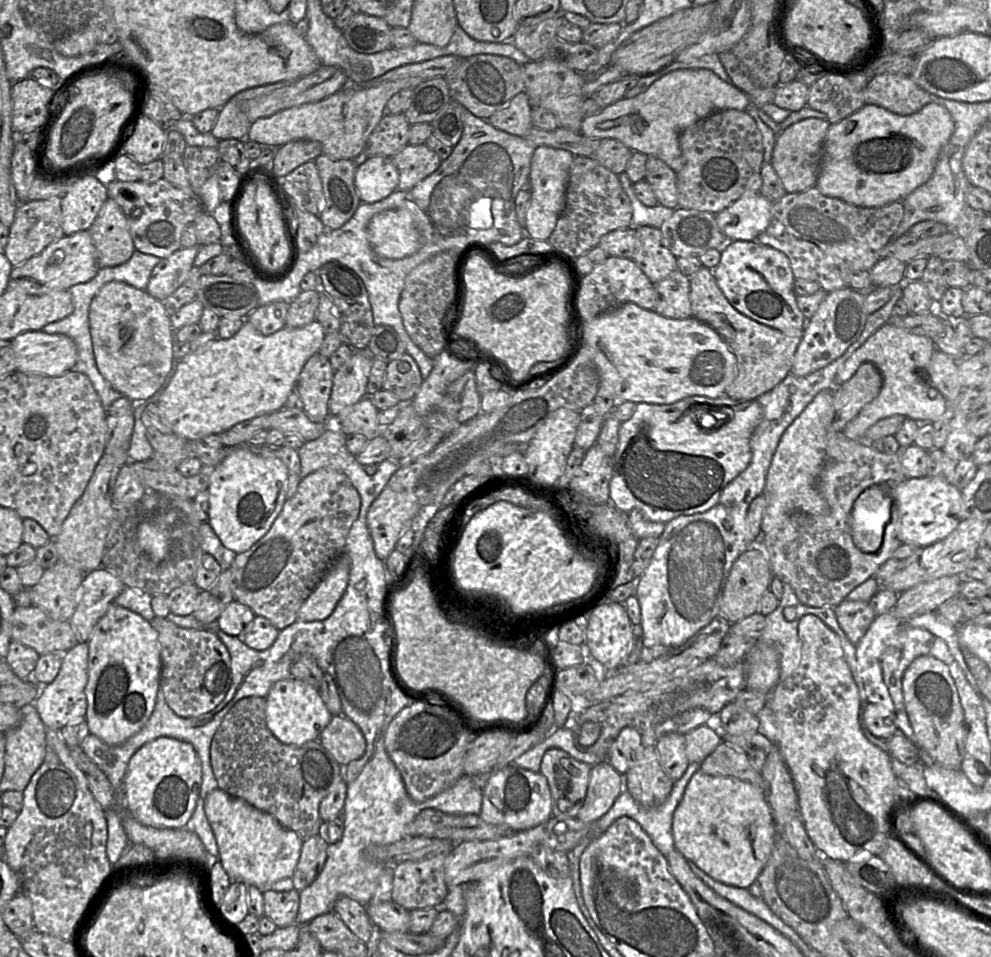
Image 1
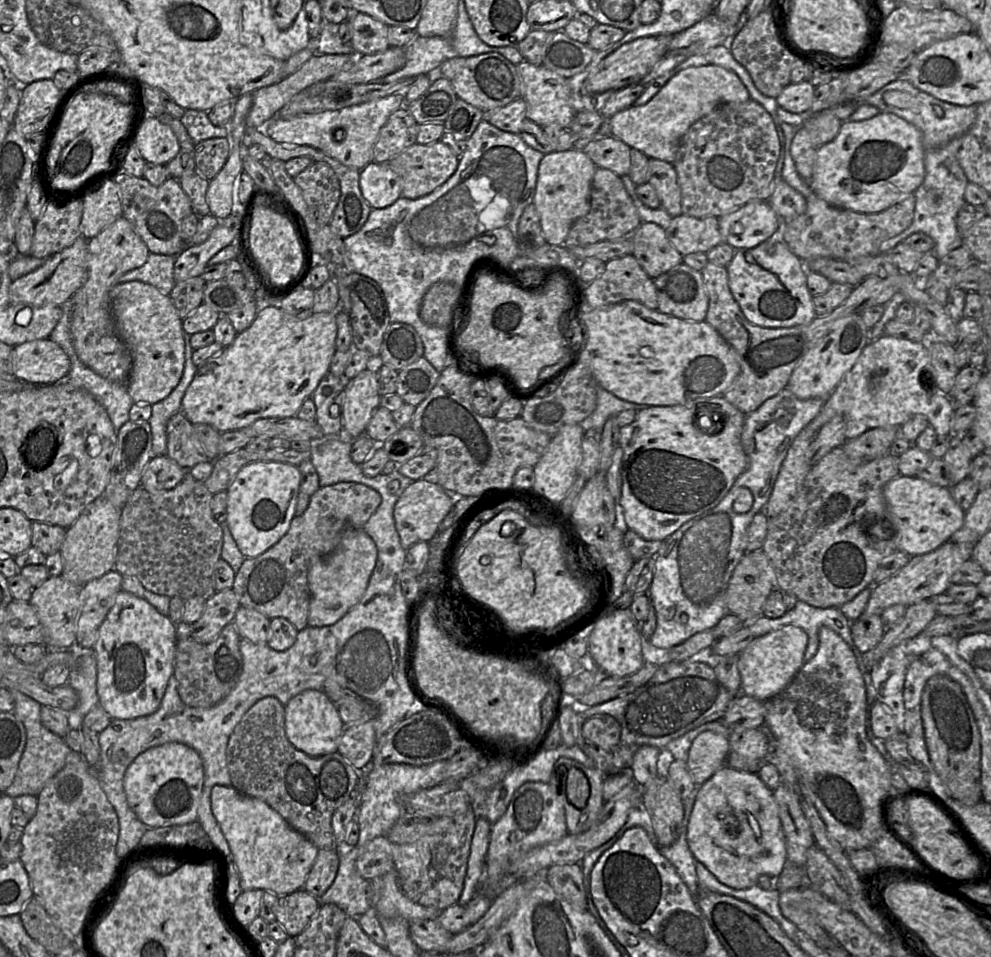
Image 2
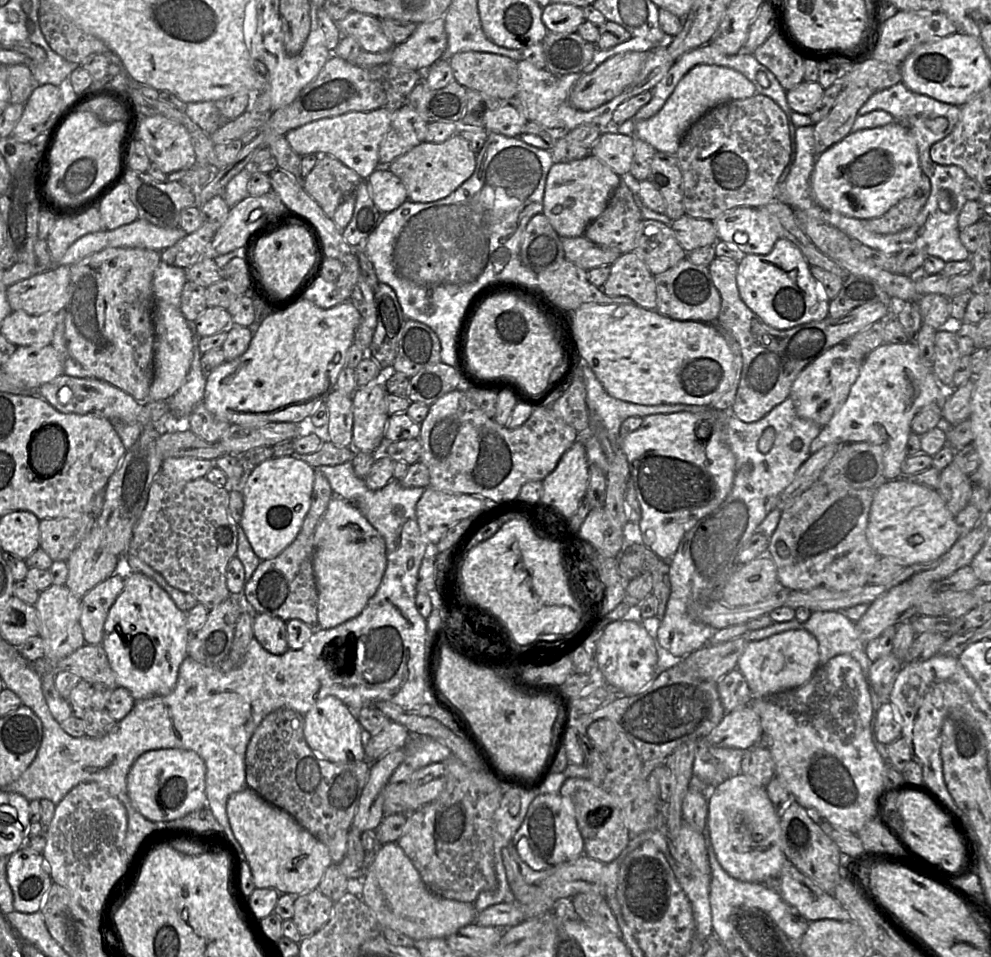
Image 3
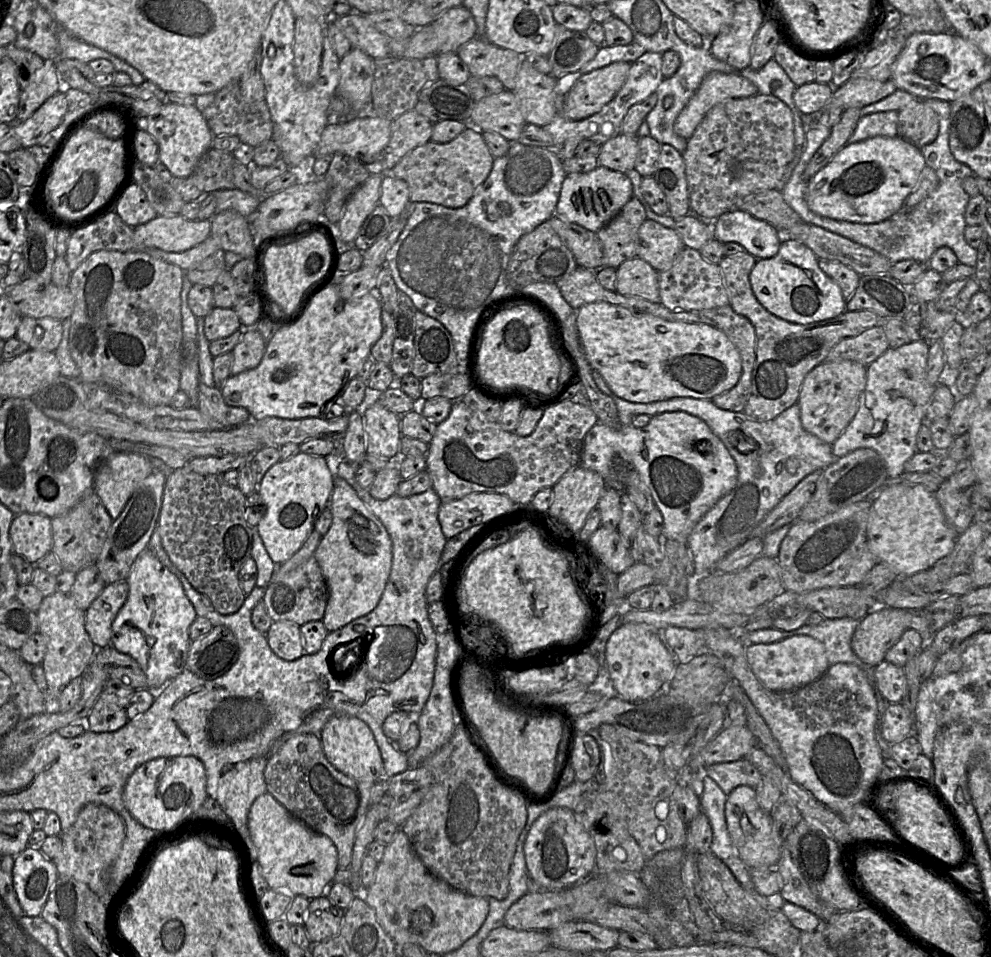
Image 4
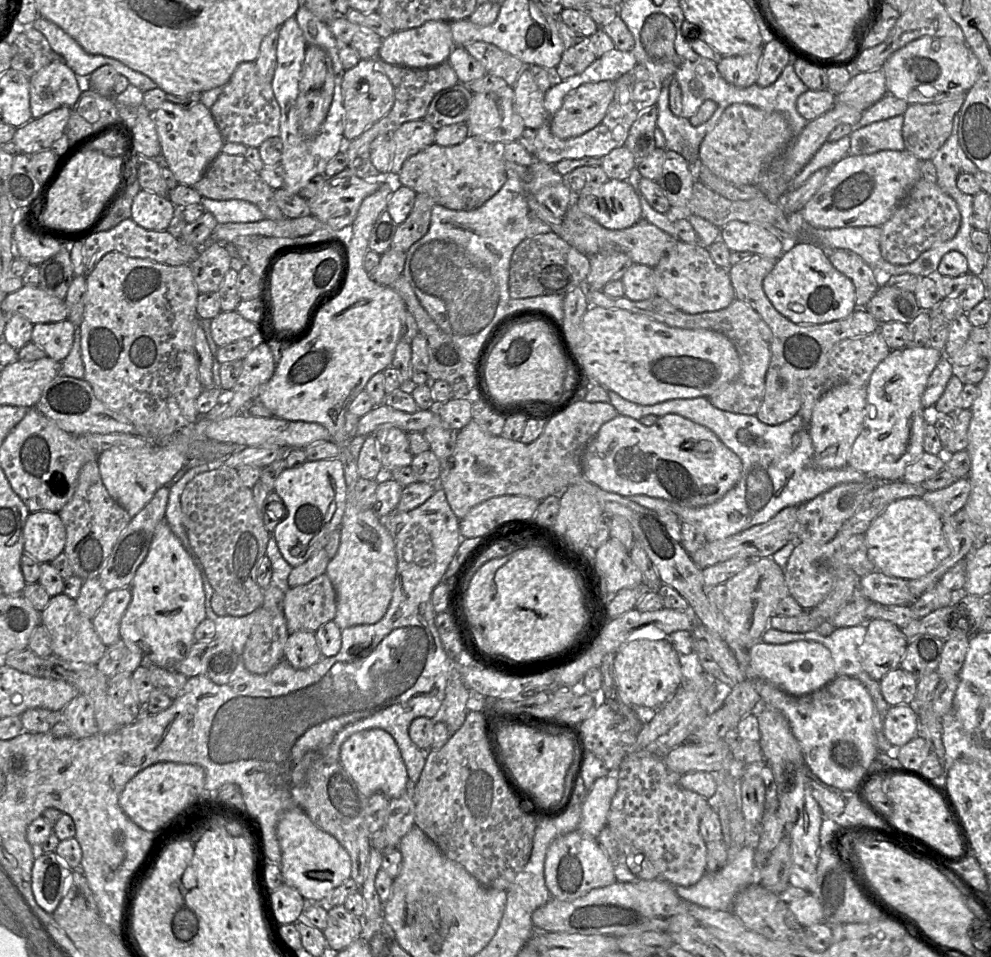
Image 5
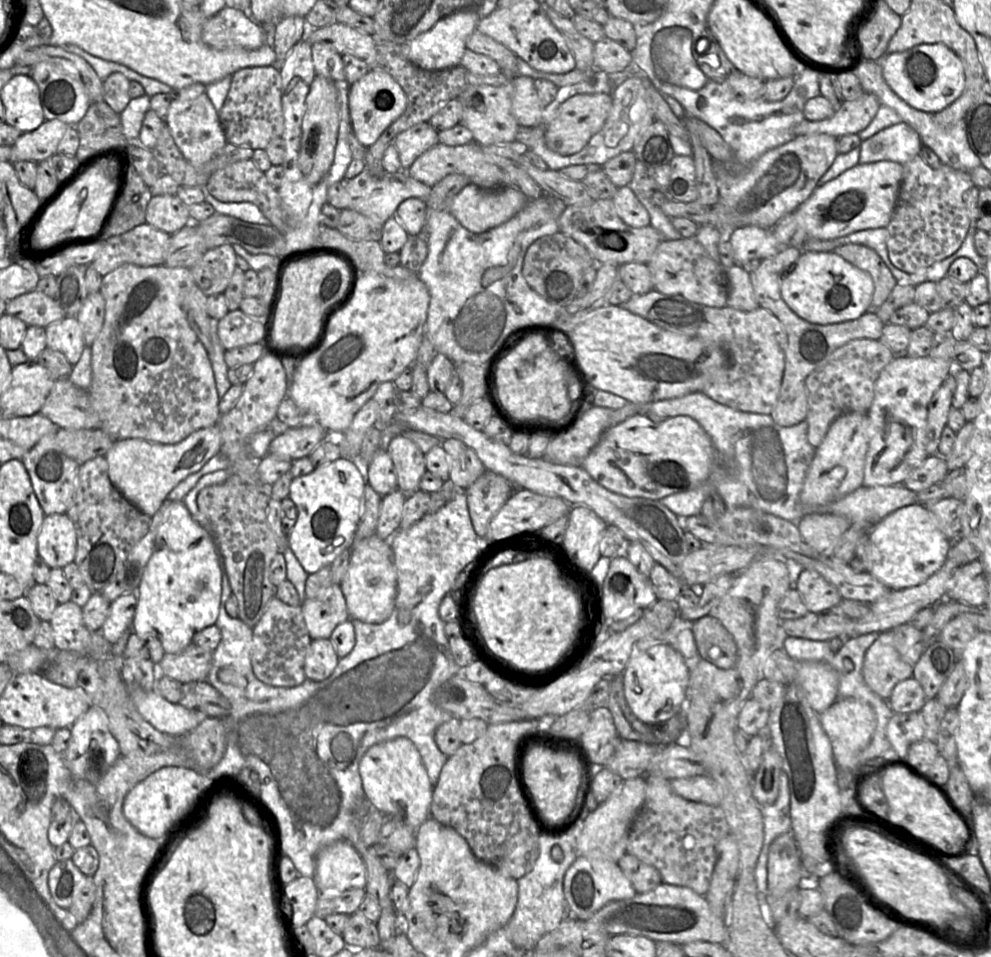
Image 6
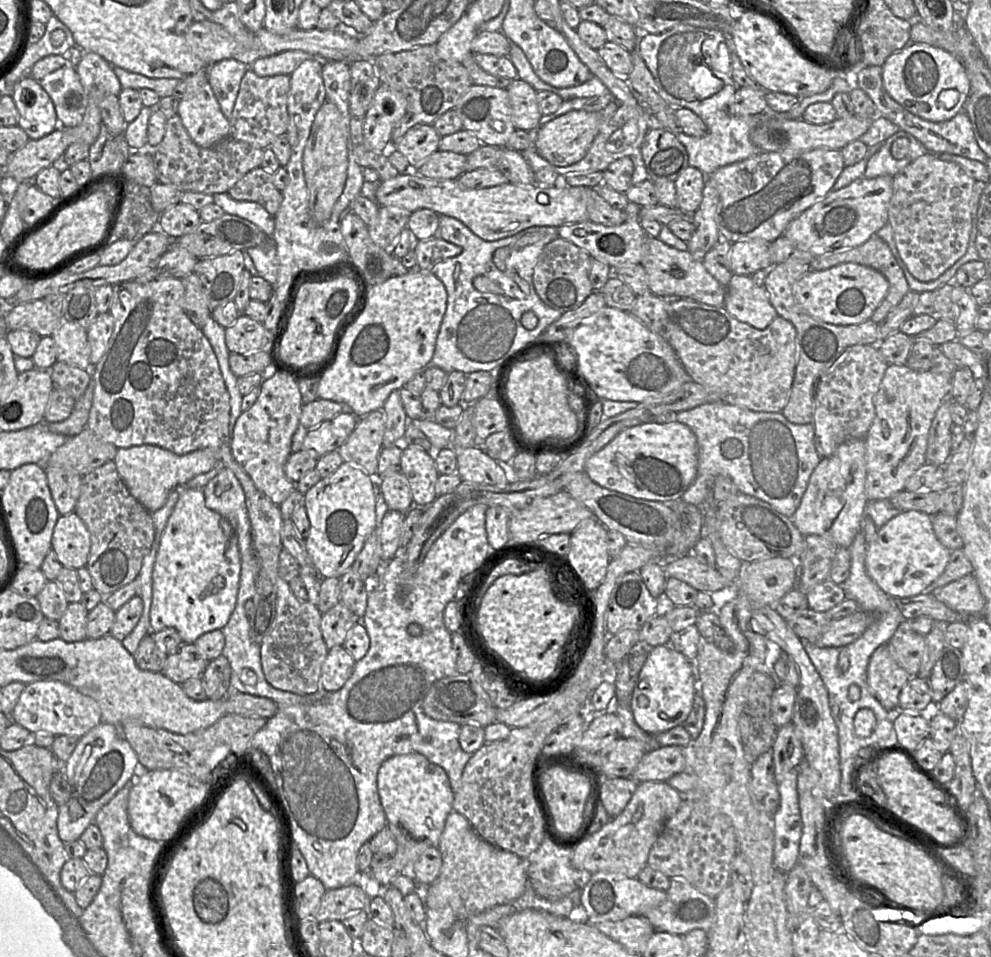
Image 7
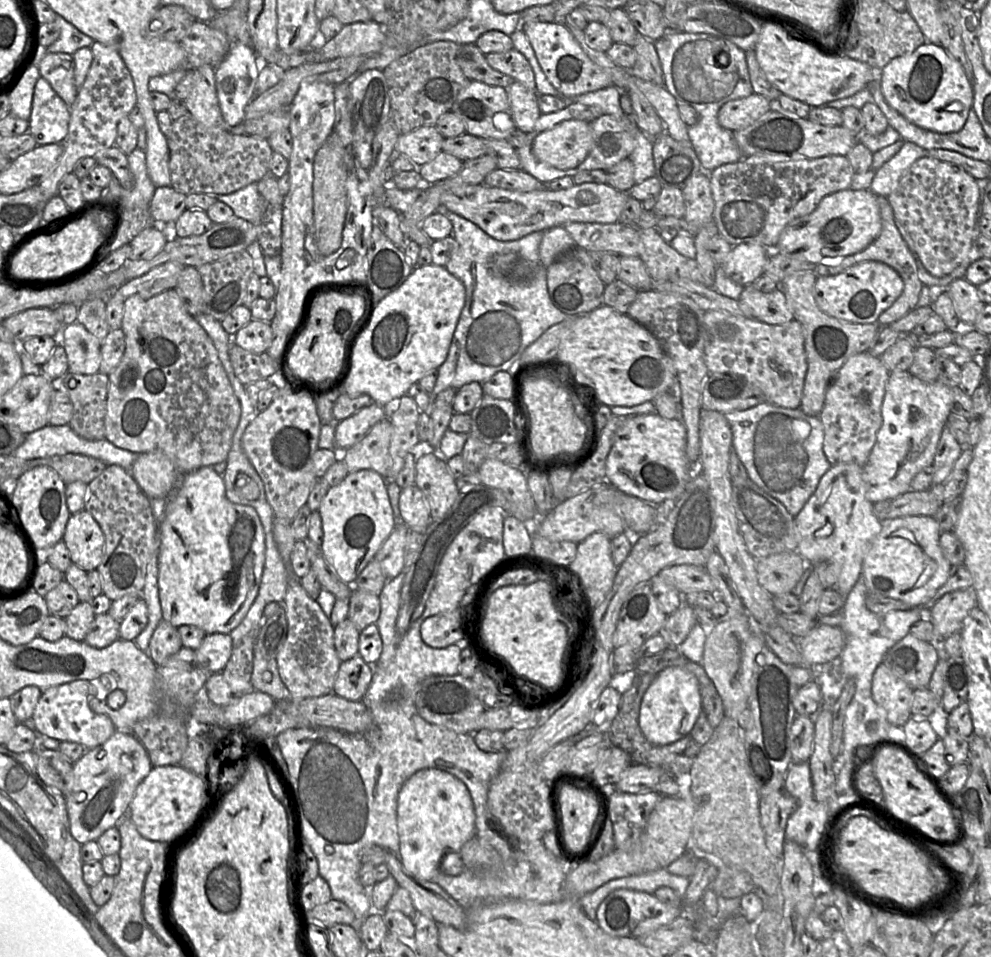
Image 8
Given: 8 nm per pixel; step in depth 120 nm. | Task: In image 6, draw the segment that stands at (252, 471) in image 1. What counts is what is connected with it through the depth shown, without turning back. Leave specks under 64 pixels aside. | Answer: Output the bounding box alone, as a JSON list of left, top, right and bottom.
[287,457,365,574]

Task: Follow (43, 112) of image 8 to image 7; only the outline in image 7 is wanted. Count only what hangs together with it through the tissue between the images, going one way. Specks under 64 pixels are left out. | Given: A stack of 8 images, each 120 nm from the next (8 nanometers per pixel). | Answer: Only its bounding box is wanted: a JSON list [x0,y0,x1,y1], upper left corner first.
[12,74,57,139]

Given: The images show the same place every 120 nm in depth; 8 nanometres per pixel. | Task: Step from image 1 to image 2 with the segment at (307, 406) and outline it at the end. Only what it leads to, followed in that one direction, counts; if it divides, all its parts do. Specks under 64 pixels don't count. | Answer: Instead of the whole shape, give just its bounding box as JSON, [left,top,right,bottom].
[309,373,349,436]

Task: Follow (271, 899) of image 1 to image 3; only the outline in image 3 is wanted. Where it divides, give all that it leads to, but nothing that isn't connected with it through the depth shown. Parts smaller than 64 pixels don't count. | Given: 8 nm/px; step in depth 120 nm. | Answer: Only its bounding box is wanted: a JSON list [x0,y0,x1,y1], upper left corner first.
[293,889,334,937]

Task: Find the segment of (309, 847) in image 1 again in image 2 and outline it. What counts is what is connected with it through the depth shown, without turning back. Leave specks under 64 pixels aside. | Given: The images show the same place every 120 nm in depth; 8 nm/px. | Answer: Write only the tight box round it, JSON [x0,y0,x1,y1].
[303,849,338,898]

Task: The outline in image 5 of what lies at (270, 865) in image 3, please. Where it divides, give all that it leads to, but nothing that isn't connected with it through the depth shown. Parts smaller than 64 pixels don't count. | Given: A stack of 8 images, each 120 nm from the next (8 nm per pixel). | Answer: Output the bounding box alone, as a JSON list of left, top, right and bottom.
[277,807,352,902]

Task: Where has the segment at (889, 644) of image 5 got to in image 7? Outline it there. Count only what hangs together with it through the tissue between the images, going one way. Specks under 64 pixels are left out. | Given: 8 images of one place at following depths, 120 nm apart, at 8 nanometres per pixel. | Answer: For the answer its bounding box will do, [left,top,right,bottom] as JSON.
[868,644,910,712]

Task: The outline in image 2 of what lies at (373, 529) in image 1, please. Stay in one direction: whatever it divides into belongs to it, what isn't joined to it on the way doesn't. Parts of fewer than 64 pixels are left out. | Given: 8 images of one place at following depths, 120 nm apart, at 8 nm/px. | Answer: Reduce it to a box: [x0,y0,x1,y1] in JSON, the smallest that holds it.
[393,480,454,550]

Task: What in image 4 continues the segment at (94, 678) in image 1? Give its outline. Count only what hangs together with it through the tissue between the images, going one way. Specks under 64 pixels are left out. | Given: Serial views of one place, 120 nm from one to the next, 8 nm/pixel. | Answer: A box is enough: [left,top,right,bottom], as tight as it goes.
[111,548,198,691]

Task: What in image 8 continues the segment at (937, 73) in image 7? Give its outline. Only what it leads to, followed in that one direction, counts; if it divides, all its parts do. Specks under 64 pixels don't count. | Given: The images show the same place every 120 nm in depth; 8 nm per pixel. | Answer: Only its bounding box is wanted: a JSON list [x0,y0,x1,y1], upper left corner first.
[879,41,973,133]

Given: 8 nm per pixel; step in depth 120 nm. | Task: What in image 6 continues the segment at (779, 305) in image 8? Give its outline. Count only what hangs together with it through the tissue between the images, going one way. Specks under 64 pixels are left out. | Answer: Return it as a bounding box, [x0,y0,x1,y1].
[726,265,759,311]

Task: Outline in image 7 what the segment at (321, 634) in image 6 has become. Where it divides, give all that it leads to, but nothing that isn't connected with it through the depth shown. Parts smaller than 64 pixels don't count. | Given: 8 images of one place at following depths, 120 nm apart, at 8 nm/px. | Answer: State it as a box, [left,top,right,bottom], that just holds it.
[320,602,359,649]

